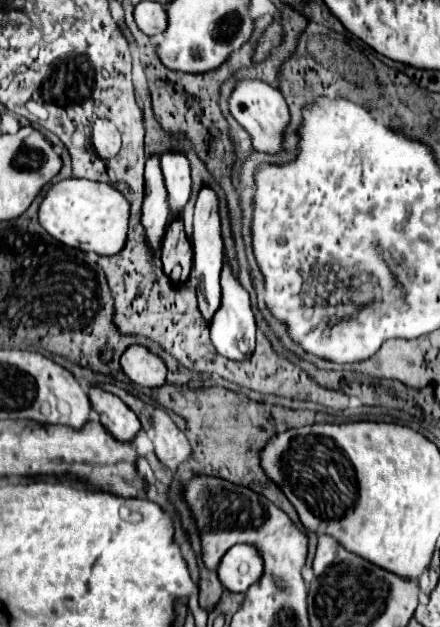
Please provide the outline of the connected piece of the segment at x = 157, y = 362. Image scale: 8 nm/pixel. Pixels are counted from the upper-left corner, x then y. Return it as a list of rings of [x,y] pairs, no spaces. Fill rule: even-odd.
[[[130,345],[122,353],[122,369],[140,387],[160,387],[166,383],[168,367],[160,355],[152,353],[144,345]]]

